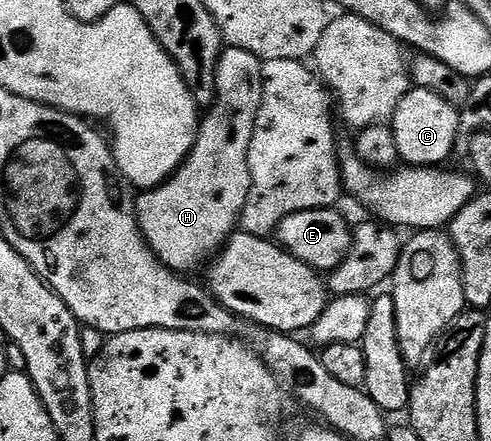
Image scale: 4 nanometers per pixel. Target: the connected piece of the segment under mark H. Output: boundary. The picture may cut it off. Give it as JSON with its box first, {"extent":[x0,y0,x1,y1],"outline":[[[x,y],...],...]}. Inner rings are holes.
{"extent":[137,46,263,272],"outline":[[[226,46],[223,49],[216,64],[214,102],[201,119],[192,152],[168,181],[137,195],[138,226],[150,250],[169,270],[190,272],[186,270],[194,270],[202,265],[205,267],[225,246],[227,238],[235,233],[239,225],[250,191],[248,148],[252,144],[256,116],[262,107],[262,63],[263,59],[252,52],[244,52],[244,48]]]}

